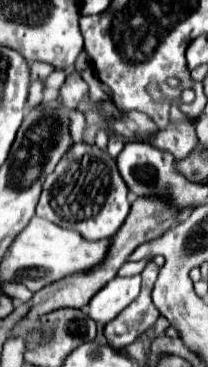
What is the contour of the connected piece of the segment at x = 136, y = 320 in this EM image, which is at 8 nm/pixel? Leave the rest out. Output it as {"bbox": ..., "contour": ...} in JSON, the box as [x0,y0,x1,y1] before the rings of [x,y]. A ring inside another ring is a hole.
{"bbox":[103,261,159,351],"contour":[[[153,261],[147,263],[147,267],[141,273],[143,285],[139,297],[131,305],[127,305],[127,309],[123,309],[119,317],[115,317],[115,321],[109,321],[105,325],[103,335],[115,351],[121,351],[127,345],[131,345],[141,333],[145,333],[157,321],[159,311],[151,301],[151,289],[157,279],[157,273],[159,267]]]}

